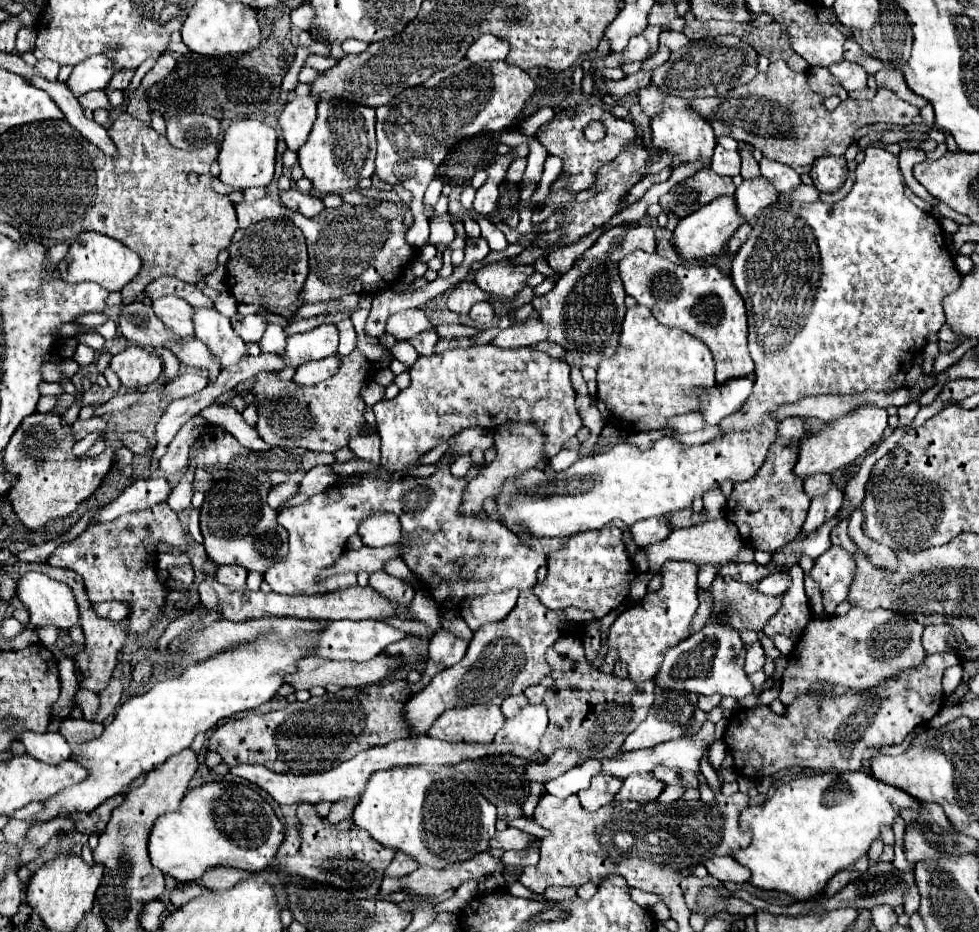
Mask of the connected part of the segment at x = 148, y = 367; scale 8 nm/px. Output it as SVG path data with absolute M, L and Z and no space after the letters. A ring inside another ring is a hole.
M132 345L112 357L110 369L120 377L126 389L140 389L160 377L162 359L142 347Z

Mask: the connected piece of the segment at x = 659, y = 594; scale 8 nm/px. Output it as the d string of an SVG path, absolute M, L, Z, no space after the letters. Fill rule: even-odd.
M666 563L666 567L662 567L662 587L648 593L612 623L608 647L618 649L618 661L628 665L628 677L632 681L654 679L664 661L664 653L690 637L692 619L698 609L698 569L696 563Z

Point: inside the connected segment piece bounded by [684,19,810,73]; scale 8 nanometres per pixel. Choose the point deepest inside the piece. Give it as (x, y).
(772, 40)

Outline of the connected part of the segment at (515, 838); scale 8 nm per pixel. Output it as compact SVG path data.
M508 827L506 831L496 833L494 839L490 839L490 847L496 847L496 849L526 849L534 841L538 843L540 839L526 835L518 829L514 829L514 827Z

